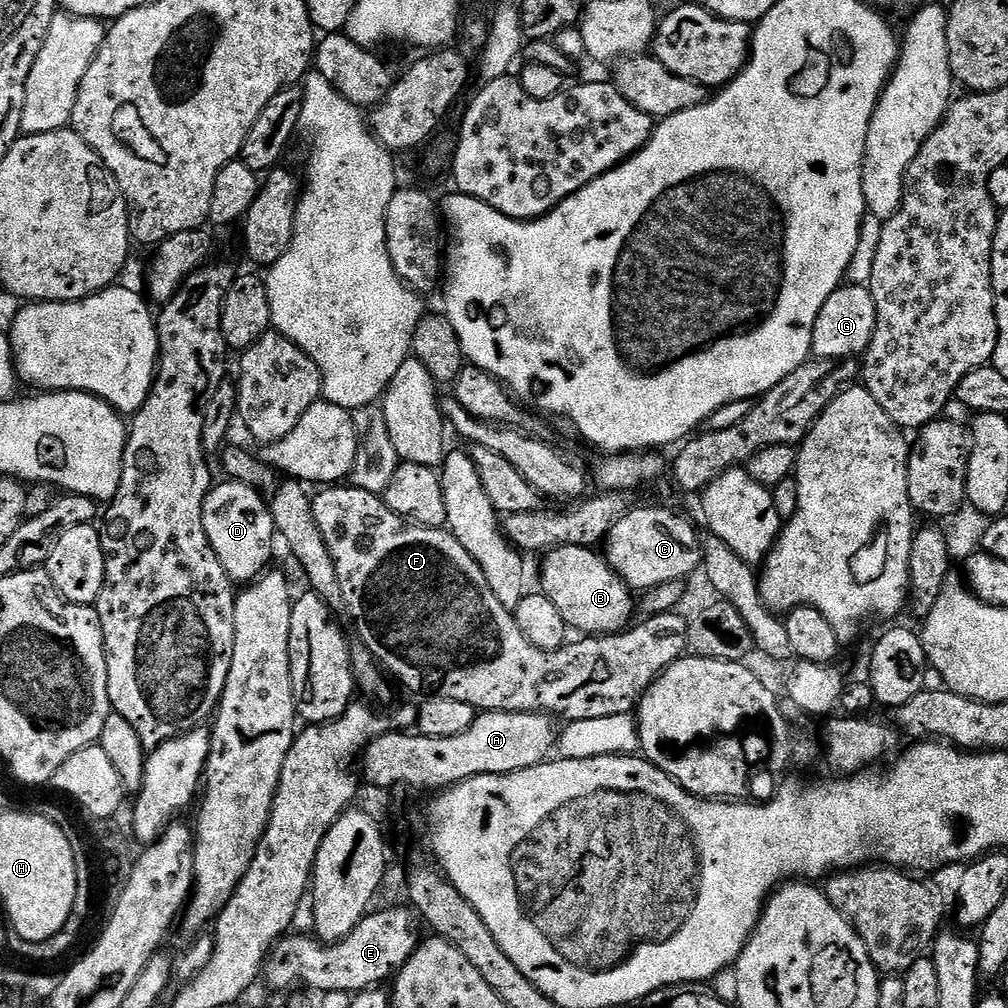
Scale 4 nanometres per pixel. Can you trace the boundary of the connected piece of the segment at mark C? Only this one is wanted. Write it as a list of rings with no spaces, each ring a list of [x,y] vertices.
[[[633,507],[620,521],[610,530],[606,541],[606,559],[608,565],[626,581],[633,593],[643,594],[652,588],[662,586],[666,582],[675,580],[687,581],[687,576],[699,573],[704,559],[704,549],[702,547],[702,535],[698,529],[692,525],[692,520],[688,516],[683,516],[680,512],[671,512],[668,508],[636,508]]]

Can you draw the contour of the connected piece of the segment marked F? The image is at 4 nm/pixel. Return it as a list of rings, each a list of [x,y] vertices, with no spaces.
[[[328,486],[317,492],[320,493],[315,493],[312,502],[314,518],[326,538],[330,558],[334,558],[346,612],[356,619],[356,628],[360,631],[359,641],[372,651],[372,657],[375,660],[379,660],[391,675],[393,672],[412,692],[420,692],[425,688],[428,696],[455,698],[457,702],[466,702],[480,712],[542,712],[553,718],[564,716],[565,721],[581,720],[582,718],[610,718],[610,714],[635,713],[646,690],[674,661],[680,660],[688,652],[689,617],[680,616],[679,611],[649,616],[643,621],[645,624],[638,625],[639,623],[637,623],[631,630],[602,636],[589,635],[587,638],[580,638],[577,644],[575,642],[565,644],[556,652],[543,652],[538,646],[534,646],[528,641],[526,634],[522,634],[515,615],[509,608],[502,606],[502,602],[498,602],[498,597],[494,595],[494,590],[490,590],[490,582],[486,582],[486,574],[482,574],[478,562],[474,562],[474,558],[466,550],[466,546],[462,546],[462,542],[458,542],[458,538],[454,538],[451,532],[444,528],[427,528],[421,524],[405,522],[402,517],[394,514],[384,505],[383,499],[379,495],[367,493],[366,490],[360,488]]]

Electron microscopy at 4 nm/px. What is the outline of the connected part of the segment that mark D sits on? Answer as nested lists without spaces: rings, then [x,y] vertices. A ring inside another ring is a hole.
[[[224,480],[213,485],[203,504],[203,525],[211,548],[233,583],[255,581],[268,567],[274,554],[276,531],[268,503],[257,489],[236,481]]]

